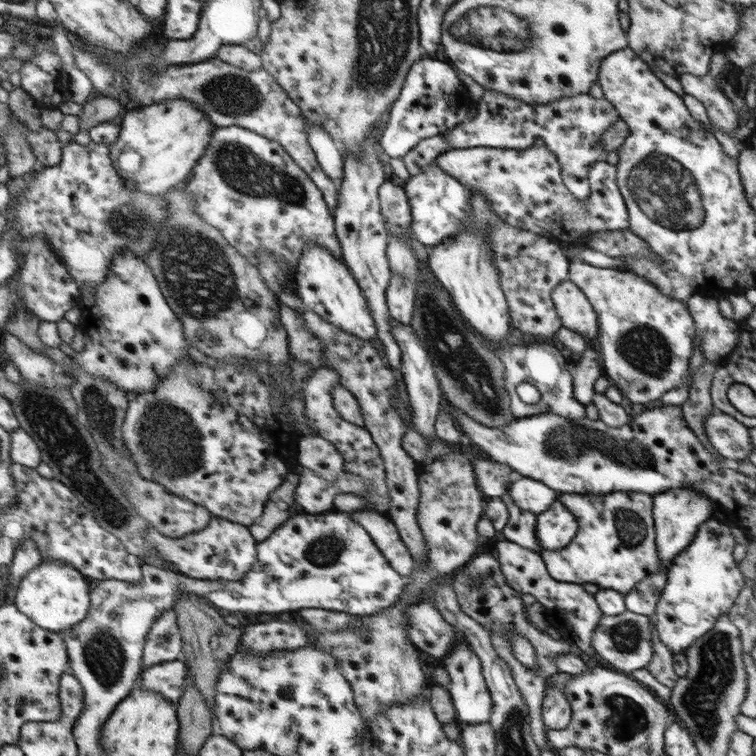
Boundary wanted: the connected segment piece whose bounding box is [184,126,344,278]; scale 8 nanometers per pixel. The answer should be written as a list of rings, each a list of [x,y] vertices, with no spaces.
[[[241,126],[216,127],[212,131],[211,144],[200,158],[199,164],[196,164],[190,179],[186,181],[184,190],[192,195],[196,213],[208,224],[223,231],[224,236],[228,236],[228,242],[232,242],[231,245],[238,248],[257,268],[258,252],[260,249],[268,249],[278,257],[278,261],[284,261],[290,278],[295,278],[292,273],[297,272],[298,261],[308,243],[326,247],[344,262],[343,248],[336,235],[335,216],[323,198],[323,191],[278,142],[268,140],[264,135]]]

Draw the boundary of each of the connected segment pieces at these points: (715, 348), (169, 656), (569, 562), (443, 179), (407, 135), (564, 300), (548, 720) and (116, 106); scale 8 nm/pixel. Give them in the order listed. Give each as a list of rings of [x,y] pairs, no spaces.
[[[696,294],[686,300],[686,306],[694,317],[694,338],[701,340],[700,348],[705,361],[723,360],[738,344],[739,324],[728,320],[718,312],[719,301],[710,295]]]
[[[172,608],[164,610],[164,613],[161,613],[160,618],[152,625],[150,635],[147,637],[140,677],[150,666],[181,658],[182,652],[183,638],[180,635],[176,612]]]
[[[635,491],[600,497],[567,496],[562,493],[559,494],[559,502],[576,516],[579,532],[571,544],[562,549],[540,551],[554,580],[580,585],[592,582],[600,589],[615,590],[625,595],[642,578],[660,569],[651,495]]]
[[[436,162],[416,175],[410,175],[402,185],[407,194],[412,213],[412,236],[427,247],[440,245],[444,239],[464,231],[470,217],[468,197],[470,190],[458,179],[446,173]]]
[[[430,56],[420,59],[411,66],[400,97],[385,116],[378,141],[389,157],[405,157],[424,138],[440,135],[467,120],[473,108],[471,95],[450,62]]]
[[[568,279],[552,289],[552,302],[558,308],[560,322],[564,327],[584,335],[591,341],[599,336],[599,315],[576,283]]]
[[[547,686],[544,688],[544,702],[542,702],[542,721],[547,731],[564,730],[571,724],[571,703],[563,691]]]
[[[103,95],[97,98],[91,97],[85,105],[81,115],[79,115],[79,128],[82,132],[90,132],[92,128],[103,122],[112,122],[120,114],[122,104],[118,102],[118,97]]]

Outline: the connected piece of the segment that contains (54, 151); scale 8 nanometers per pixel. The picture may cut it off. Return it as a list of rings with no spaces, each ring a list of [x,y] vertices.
[[[45,126],[40,129],[40,132],[28,130],[28,139],[41,164],[53,167],[62,163],[65,145],[60,142],[55,130]]]

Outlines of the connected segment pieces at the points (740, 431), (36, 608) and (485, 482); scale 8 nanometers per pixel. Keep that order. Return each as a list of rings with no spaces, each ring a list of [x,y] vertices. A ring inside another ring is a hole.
[[[710,412],[705,419],[704,433],[716,452],[729,462],[748,460],[754,449],[750,428],[725,412]]]
[[[50,559],[43,561],[42,565],[24,577],[13,599],[20,606],[20,610],[23,610],[24,614],[28,614],[30,618],[34,618],[40,626],[62,633],[86,621],[92,608],[93,587],[90,577],[84,575],[74,565],[62,559]]]
[[[476,458],[476,478],[479,479],[479,488],[483,491],[484,497],[494,499],[501,497],[503,492],[518,475],[513,468],[493,460],[482,460]]]

